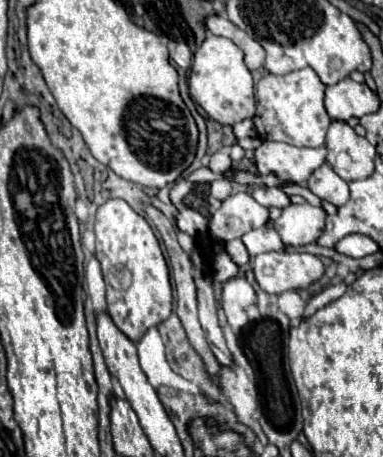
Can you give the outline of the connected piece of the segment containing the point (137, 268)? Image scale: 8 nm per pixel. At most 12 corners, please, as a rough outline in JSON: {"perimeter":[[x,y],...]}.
{"perimeter":[[123,199],[97,209],[107,313],[131,341],[171,315],[169,267]]}

